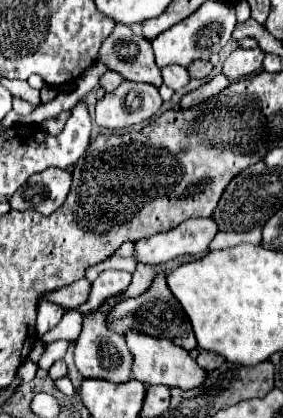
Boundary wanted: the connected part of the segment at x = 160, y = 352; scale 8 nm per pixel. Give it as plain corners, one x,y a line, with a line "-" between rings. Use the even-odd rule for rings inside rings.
129,331
125,335
127,347
133,355
133,379
149,383
149,385
167,385
167,387
179,387
179,389
193,389
201,383
205,383
205,377
209,371
197,365
197,361
185,351
183,347
177,347
175,343
167,339
157,339
157,337
147,337
137,331

